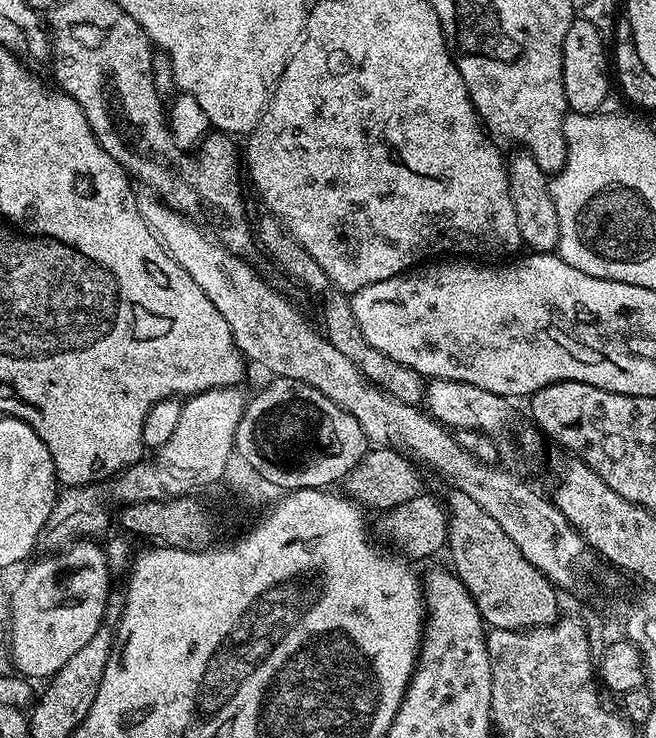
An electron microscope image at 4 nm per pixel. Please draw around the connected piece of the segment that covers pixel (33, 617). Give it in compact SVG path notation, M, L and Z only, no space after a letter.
M81 538L68 545L63 550L57 550L45 555L45 560L40 560L24 577L20 580L20 585L13 587L10 592L10 607L12 610L12 660L16 663L15 671L29 681L47 681L66 662L70 662L70 657L90 638L94 638L100 625L105 623L104 611L110 585L110 573L108 570L108 554L103 547L100 548L95 539Z

